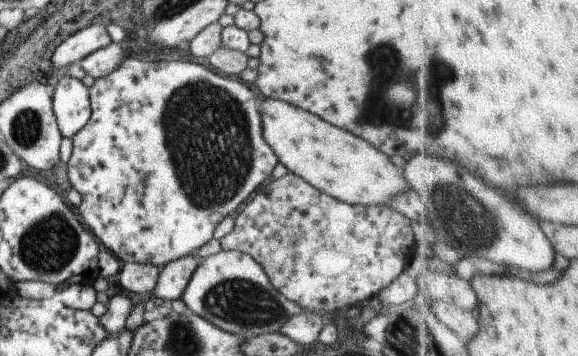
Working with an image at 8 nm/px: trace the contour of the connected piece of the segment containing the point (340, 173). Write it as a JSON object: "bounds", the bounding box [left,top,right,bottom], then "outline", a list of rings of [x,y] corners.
{"bounds":[260,98,406,206],"outline":[[[266,98],[260,103],[260,116],[262,117],[263,139],[270,145],[279,162],[287,167],[289,172],[301,176],[309,185],[316,187],[320,192],[328,193],[339,201],[366,206],[386,205],[397,194],[404,192],[406,179],[402,174],[402,167],[397,168],[389,160],[389,156],[379,151],[363,138],[350,131],[335,127],[332,123],[305,111],[296,105]]]}

